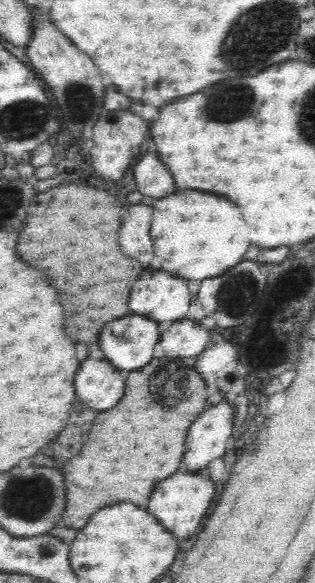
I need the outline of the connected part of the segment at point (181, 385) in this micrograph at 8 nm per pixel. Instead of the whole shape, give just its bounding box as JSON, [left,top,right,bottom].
[61,358,194,531]

